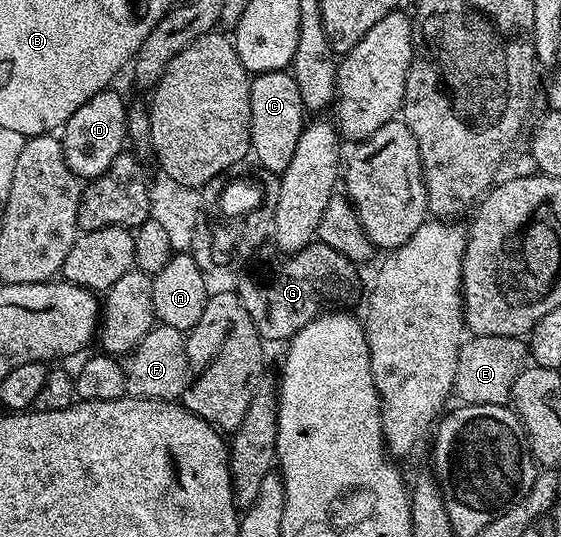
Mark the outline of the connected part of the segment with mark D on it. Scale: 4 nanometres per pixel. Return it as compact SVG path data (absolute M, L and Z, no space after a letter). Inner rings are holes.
M110 87L91 95L71 119L67 119L65 128L59 140L63 147L63 155L67 159L67 167L78 179L92 179L103 175L111 163L126 148L127 138L127 101L116 93L116 88Z

